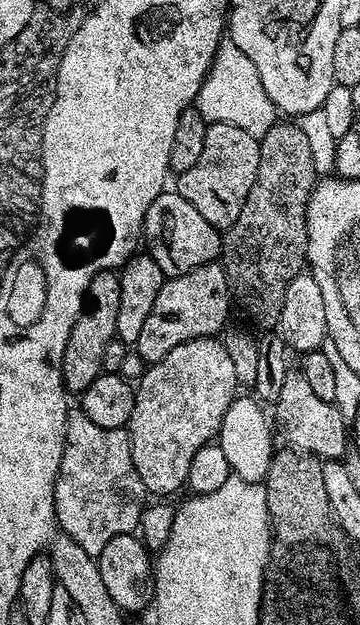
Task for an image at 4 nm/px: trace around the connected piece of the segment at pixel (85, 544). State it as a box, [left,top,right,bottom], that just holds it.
[54,409,148,557]

